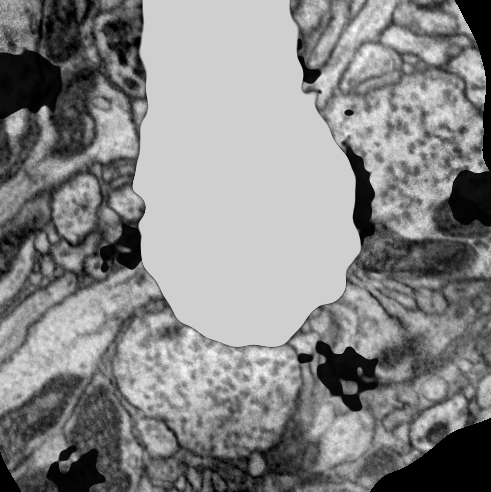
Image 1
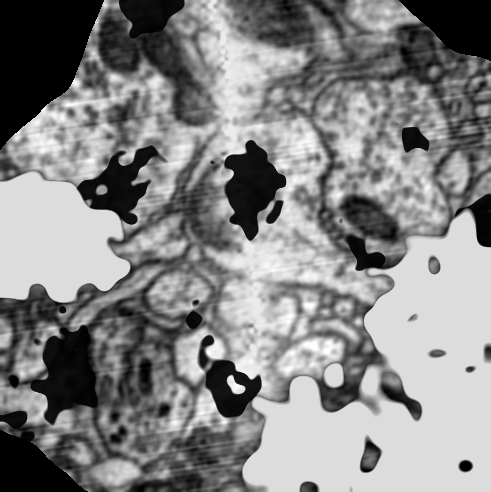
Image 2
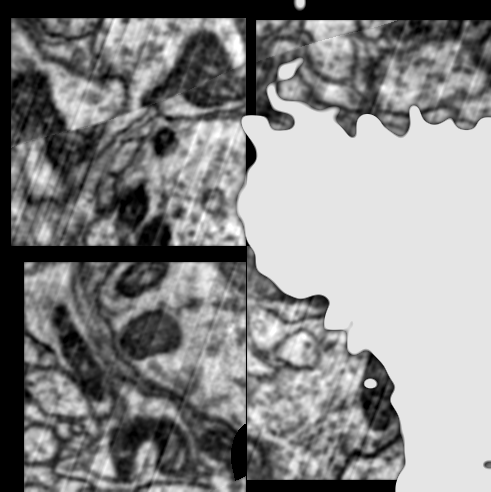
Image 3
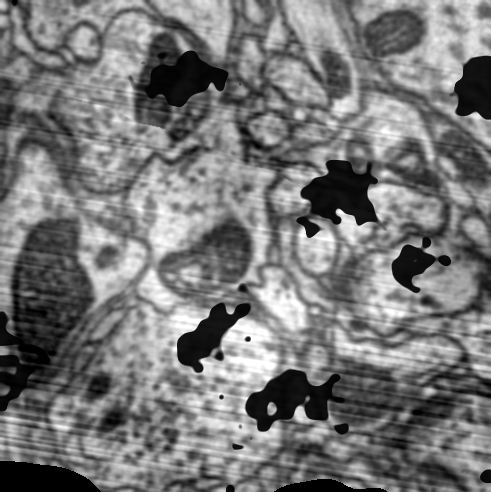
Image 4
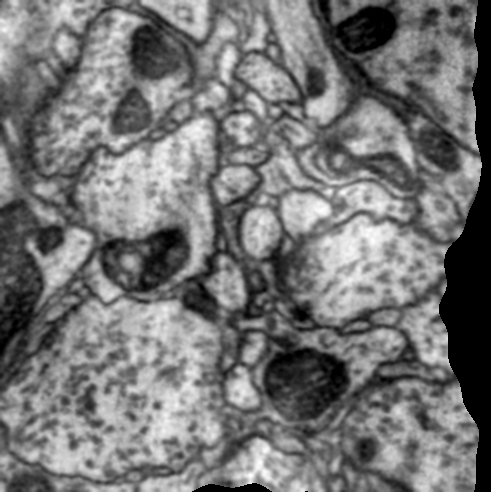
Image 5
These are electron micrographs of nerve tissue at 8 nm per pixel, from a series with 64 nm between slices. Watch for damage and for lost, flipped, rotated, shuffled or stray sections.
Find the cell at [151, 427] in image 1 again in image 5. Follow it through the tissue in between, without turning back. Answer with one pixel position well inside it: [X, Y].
[67, 47]

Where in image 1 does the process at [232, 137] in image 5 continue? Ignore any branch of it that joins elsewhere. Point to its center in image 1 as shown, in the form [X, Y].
[132, 202]

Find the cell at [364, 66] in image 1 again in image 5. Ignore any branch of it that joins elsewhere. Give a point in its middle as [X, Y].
[239, 391]

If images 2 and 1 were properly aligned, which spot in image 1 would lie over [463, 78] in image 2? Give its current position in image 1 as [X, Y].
[235, 487]

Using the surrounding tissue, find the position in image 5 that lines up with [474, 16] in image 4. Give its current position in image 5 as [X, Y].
[453, 15]

